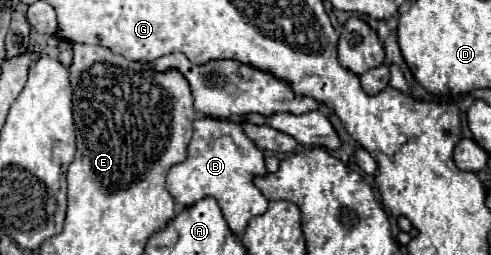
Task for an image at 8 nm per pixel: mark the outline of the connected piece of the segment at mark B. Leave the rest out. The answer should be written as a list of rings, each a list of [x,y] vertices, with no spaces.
[[[200,118],[194,120],[194,134],[188,144],[186,160],[172,166],[168,172],[166,190],[172,194],[176,204],[184,208],[208,196],[216,198],[232,234],[240,236],[246,230],[248,220],[266,212],[268,208],[268,200],[254,184],[256,174],[266,174],[264,154],[254,146],[252,140],[246,138],[242,126],[232,120]]]

